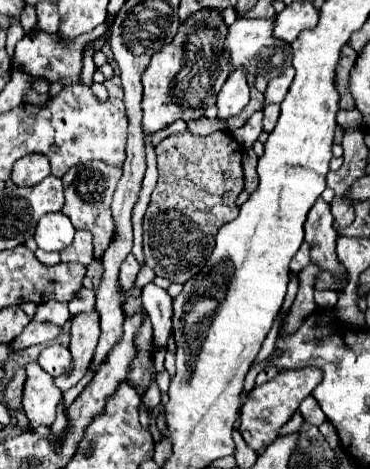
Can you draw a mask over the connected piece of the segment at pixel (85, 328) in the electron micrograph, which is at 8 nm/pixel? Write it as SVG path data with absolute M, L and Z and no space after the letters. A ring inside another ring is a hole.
M81 313L73 319L71 325L71 343L69 343L69 351L71 351L71 367L67 373L55 377L55 385L61 391L67 391L71 387L75 387L81 377L85 375L85 371L89 369L89 363L93 359L93 351L97 347L99 341L99 313Z

